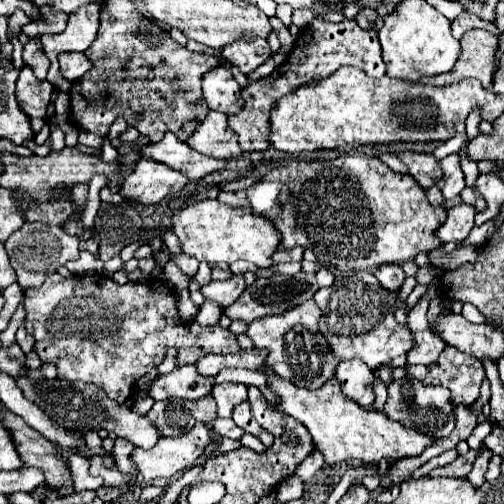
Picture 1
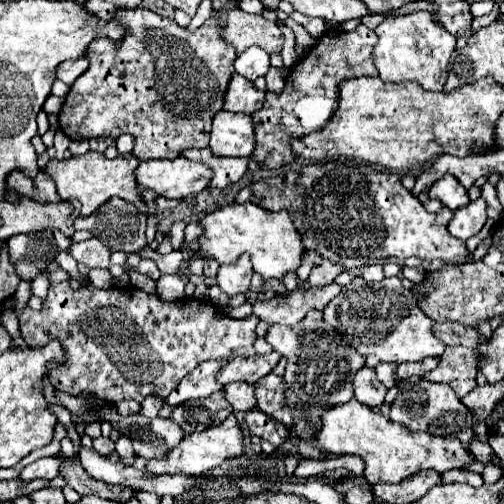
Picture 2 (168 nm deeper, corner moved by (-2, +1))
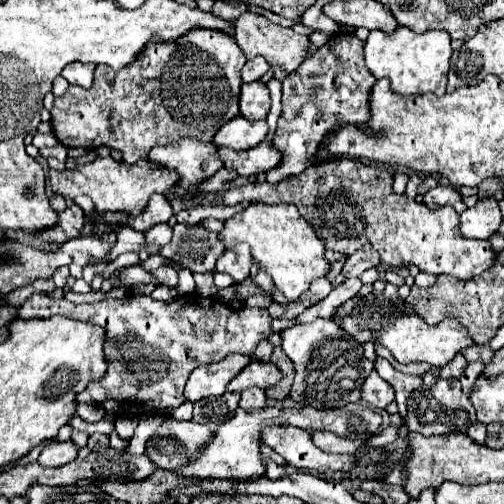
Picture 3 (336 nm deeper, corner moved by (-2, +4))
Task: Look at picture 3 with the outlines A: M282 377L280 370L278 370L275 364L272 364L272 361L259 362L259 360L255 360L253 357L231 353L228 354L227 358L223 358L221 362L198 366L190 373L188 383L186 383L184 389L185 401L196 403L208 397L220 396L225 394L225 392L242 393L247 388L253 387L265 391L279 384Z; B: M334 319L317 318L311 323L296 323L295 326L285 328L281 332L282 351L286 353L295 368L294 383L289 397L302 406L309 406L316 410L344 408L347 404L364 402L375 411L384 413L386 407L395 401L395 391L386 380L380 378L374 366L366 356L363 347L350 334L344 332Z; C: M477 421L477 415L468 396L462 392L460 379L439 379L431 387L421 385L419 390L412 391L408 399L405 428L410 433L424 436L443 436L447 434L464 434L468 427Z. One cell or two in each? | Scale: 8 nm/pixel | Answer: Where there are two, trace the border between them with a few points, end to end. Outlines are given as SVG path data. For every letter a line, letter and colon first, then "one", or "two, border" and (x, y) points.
A: two, border (253, 359), (227, 384), (227, 391)
B: two, border (372, 369), (361, 385), (361, 401)
C: one

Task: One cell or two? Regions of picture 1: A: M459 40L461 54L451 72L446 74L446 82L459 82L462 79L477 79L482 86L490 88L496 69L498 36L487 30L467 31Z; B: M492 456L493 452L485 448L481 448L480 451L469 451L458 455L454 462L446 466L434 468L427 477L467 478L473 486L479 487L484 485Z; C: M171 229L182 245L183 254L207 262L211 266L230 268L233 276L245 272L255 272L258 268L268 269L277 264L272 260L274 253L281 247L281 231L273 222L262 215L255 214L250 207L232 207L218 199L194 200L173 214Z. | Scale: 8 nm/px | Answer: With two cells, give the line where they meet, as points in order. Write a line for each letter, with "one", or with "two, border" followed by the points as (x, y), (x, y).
A: one
B: two, border (479, 451), (473, 459), (467, 477)
C: two, border (226, 267), (236, 259), (244, 259), (258, 267)

